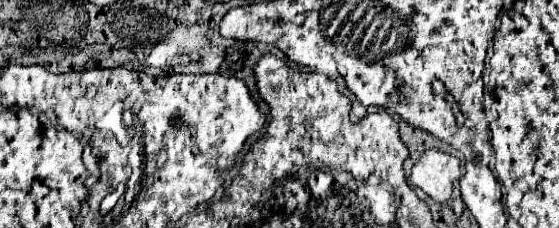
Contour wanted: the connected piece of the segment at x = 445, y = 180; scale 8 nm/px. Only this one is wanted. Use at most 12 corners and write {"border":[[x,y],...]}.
{"border":[[426,150],[410,182],[436,202],[450,198],[460,160]]}

